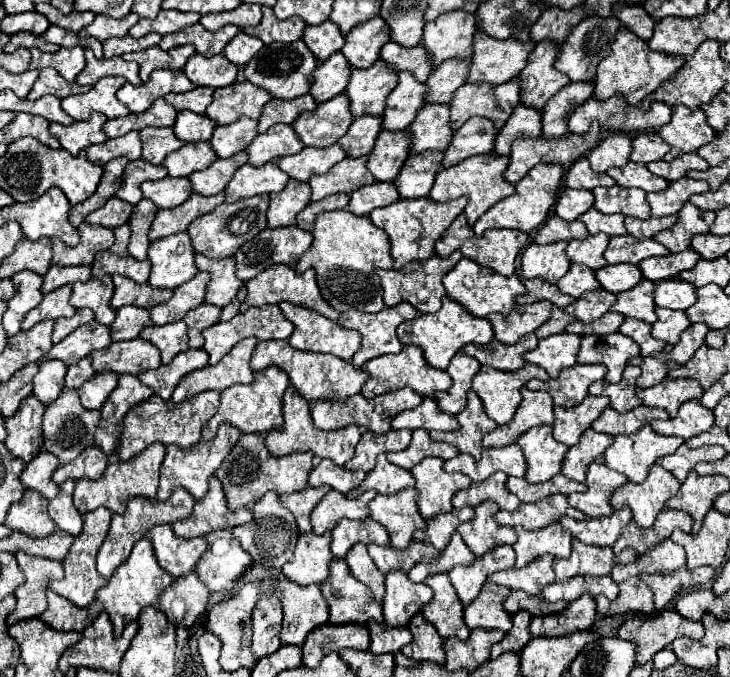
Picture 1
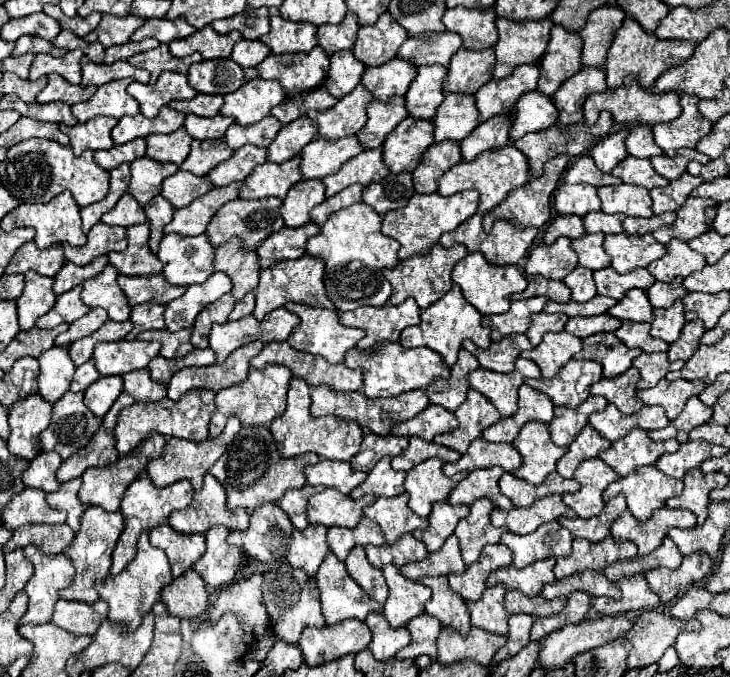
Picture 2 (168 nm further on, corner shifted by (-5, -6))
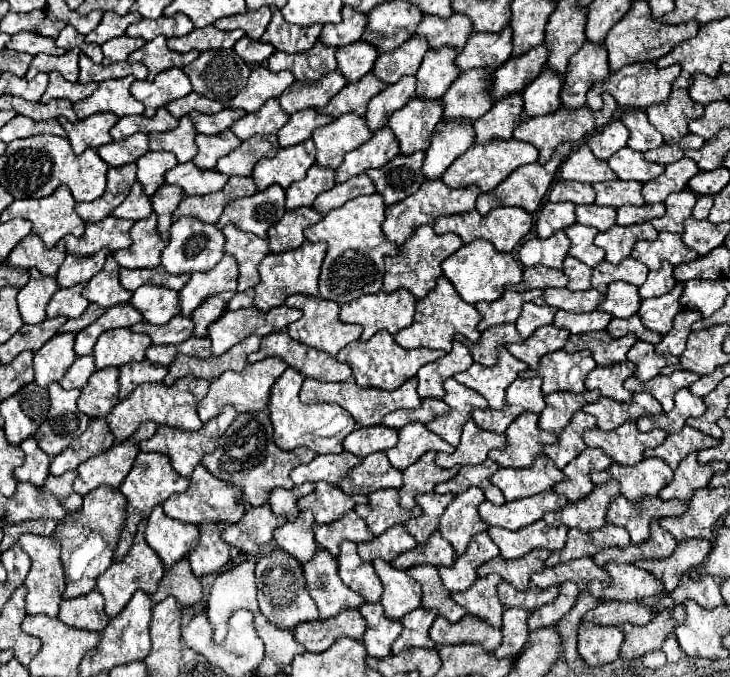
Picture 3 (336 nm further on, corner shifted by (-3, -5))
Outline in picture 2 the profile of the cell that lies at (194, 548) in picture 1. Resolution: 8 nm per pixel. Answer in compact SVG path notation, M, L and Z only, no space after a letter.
M160 524L150 530L150 544L166 552L174 578L190 570L206 552L204 534L180 534L168 524Z

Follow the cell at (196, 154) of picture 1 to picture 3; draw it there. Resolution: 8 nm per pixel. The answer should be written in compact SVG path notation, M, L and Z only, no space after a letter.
M226 131L224 135L196 135L198 155L192 159L192 163L198 169L214 169L216 161L234 151L240 143L242 141L232 131Z

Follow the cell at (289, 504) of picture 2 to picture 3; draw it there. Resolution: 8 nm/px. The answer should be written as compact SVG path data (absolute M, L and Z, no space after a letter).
M302 483L292 489L274 489L268 499L268 505L272 507L274 515L286 515L288 521L294 521L300 513L300 509L296 505L298 499L312 491L314 491L314 483Z

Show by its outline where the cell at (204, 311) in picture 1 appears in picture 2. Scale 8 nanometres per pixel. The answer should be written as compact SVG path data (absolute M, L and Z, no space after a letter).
M224 294L222 298L218 298L214 304L208 304L194 322L194 332L192 332L192 346L194 348L208 348L208 332L212 328L212 324L224 324L228 320L228 314L232 312L236 304L236 298L230 294Z

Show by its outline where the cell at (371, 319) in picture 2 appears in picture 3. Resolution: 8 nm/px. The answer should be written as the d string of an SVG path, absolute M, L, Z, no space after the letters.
M380 291L374 295L362 295L352 303L342 305L342 323L358 323L364 327L360 341L368 341L378 331L396 335L400 329L414 321L416 299L410 291L396 291L392 295Z

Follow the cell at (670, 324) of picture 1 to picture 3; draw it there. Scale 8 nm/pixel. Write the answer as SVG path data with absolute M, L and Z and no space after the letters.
M676 283L676 287L658 297L658 299L644 299L638 311L638 317L642 319L642 323L650 329L650 331L658 331L660 335L666 335L672 327L672 319L674 315L680 311L680 293L682 293L684 285Z

